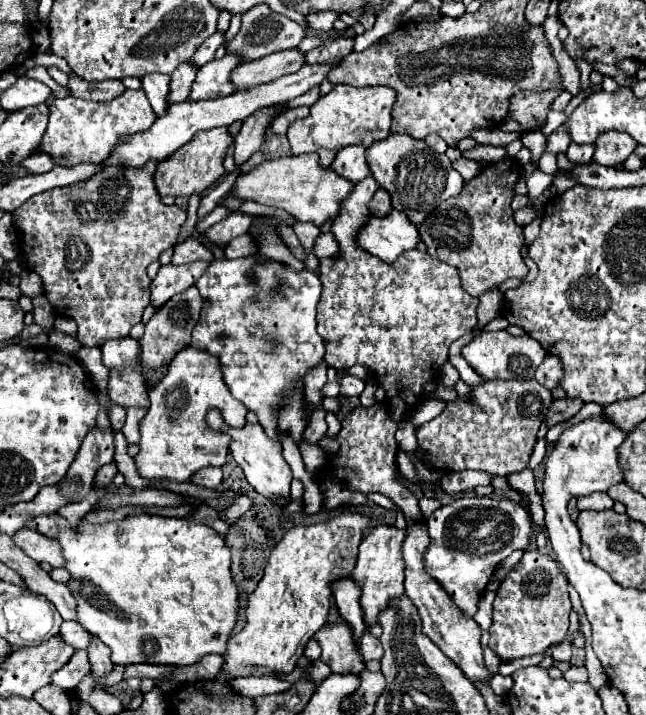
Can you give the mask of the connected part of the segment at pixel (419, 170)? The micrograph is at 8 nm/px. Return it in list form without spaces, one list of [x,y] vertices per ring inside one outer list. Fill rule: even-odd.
[[[392,133],[388,139],[374,141],[372,147],[366,149],[366,157],[372,177],[390,193],[392,207],[396,211],[408,213],[416,225],[420,225],[440,201],[458,197],[464,189],[464,179],[452,167],[452,161],[446,155],[434,153],[424,139],[414,139],[412,135]]]

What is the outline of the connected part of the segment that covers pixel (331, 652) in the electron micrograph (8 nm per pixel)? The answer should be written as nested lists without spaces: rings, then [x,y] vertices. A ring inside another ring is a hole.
[[[328,623],[316,633],[316,639],[322,647],[322,661],[330,665],[334,673],[362,673],[364,657],[356,649],[352,629],[344,623]]]

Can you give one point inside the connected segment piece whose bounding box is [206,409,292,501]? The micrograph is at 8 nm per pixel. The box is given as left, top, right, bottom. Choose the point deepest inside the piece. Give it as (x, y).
(261, 459)

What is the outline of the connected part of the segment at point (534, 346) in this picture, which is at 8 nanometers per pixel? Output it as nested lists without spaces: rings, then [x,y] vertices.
[[[482,331],[462,349],[462,355],[468,365],[484,379],[532,379],[536,367],[546,357],[546,351],[528,335],[514,337],[508,331]]]

